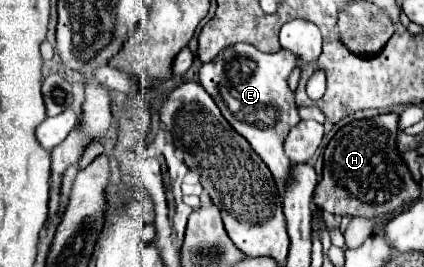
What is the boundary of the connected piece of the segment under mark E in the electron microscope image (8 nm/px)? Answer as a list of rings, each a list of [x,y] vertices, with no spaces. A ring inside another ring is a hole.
[[[234,44],[200,68],[200,84],[214,98],[232,128],[242,134],[254,152],[266,162],[276,182],[286,180],[288,176],[290,160],[284,154],[284,140],[290,128],[300,122],[294,94],[288,88],[288,76],[294,64],[296,60],[288,50],[264,54],[252,44]]]

